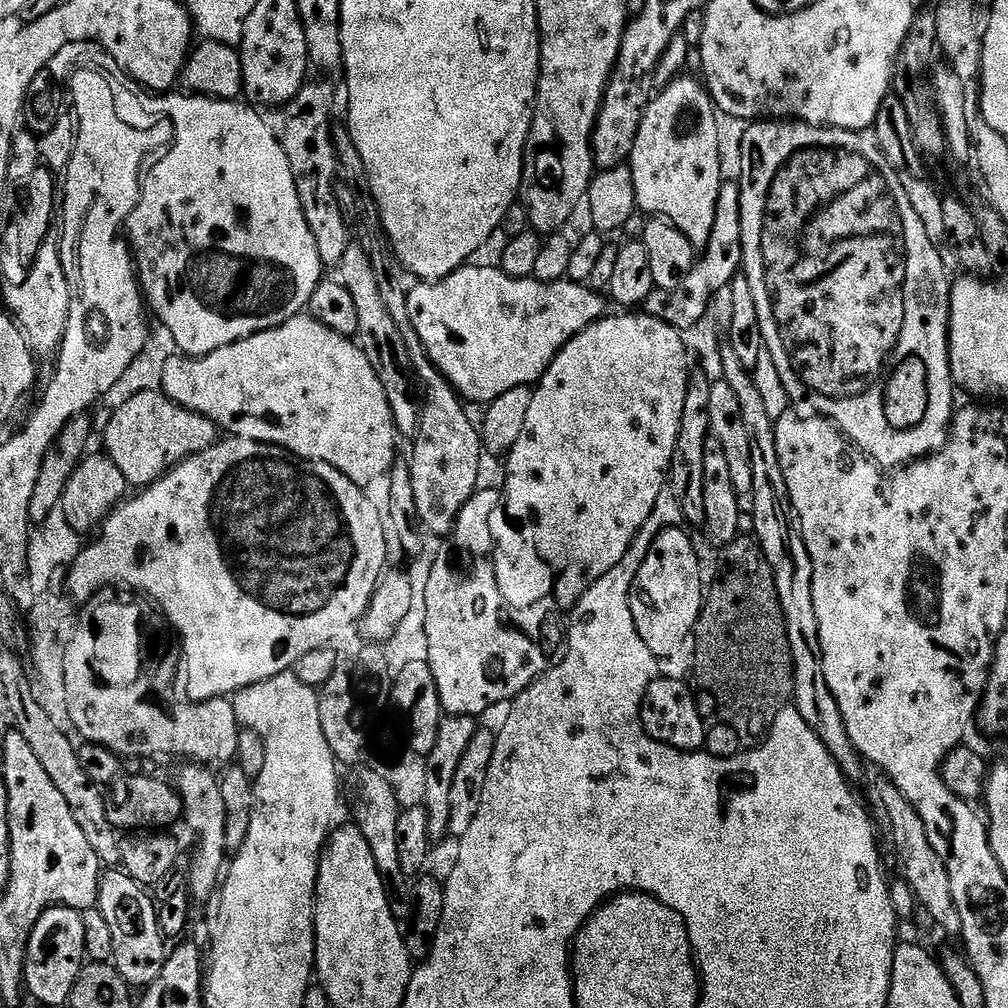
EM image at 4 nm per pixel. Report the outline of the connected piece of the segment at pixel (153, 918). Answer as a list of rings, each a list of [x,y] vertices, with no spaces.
[[[105,871],[100,877],[100,899],[98,906],[114,937],[112,960],[122,978],[133,989],[143,990],[158,979],[170,952],[164,945],[166,939],[160,930],[157,905],[141,884],[124,871]]]

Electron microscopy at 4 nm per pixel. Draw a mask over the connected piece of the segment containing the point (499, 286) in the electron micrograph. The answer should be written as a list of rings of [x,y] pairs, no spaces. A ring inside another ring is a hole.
[[[465,266],[456,272],[451,272],[446,278],[441,280],[433,280],[431,282],[416,282],[408,288],[408,306],[410,312],[410,320],[414,324],[414,329],[424,339],[425,350],[428,352],[429,358],[434,366],[444,375],[448,383],[459,393],[465,401],[473,400],[479,406],[487,406],[492,401],[497,400],[502,394],[506,394],[506,390],[514,390],[514,386],[532,386],[539,381],[540,377],[548,369],[549,364],[557,354],[569,344],[584,328],[590,327],[605,315],[604,300],[599,291],[593,290],[583,283],[573,282],[567,278],[563,280],[555,280],[549,284],[543,284],[541,280],[535,278],[517,278],[508,276],[501,272],[499,267],[492,268],[472,268],[473,266]]]

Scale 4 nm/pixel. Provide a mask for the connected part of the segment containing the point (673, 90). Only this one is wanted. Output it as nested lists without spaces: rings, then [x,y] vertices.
[[[681,74],[653,95],[638,126],[630,157],[637,209],[649,212],[649,217],[669,220],[698,250],[710,242],[722,183],[716,116],[718,109],[707,87],[691,75]]]

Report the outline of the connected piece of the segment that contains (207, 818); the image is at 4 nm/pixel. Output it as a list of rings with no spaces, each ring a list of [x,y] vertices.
[[[195,762],[185,763],[185,768],[180,772],[178,791],[182,801],[182,816],[194,831],[200,832],[200,849],[194,853],[191,872],[187,880],[187,891],[191,899],[198,902],[216,892],[220,884],[220,871],[224,868],[224,856],[228,852],[226,846],[226,802],[220,793],[219,779],[214,775],[213,769],[201,766]]]

